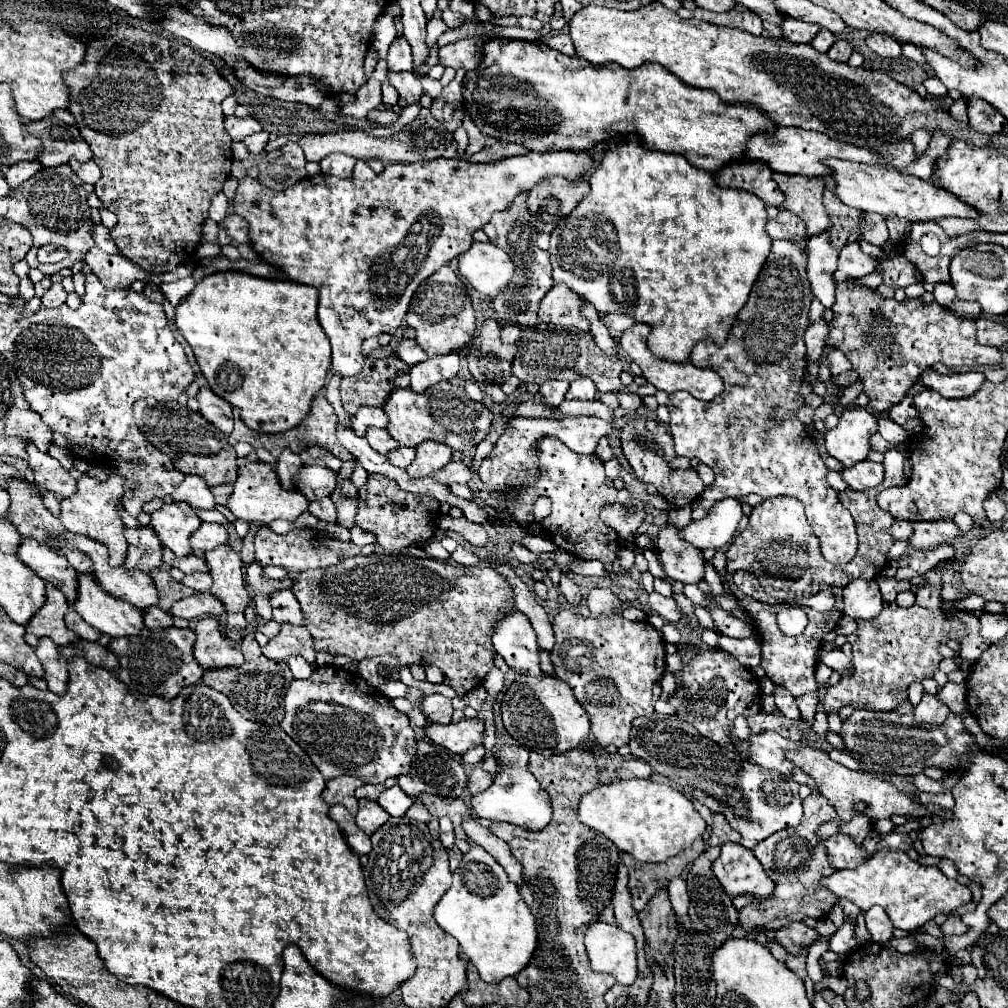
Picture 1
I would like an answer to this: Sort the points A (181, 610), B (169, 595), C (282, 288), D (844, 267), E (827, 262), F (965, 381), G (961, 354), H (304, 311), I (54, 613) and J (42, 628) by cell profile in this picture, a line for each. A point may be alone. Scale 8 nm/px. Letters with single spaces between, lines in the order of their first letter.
A
B
C H
D
E
F
G
I J

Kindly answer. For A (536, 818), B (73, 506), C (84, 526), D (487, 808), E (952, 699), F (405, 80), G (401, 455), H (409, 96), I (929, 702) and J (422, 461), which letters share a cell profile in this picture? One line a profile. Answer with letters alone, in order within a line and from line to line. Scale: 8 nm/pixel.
A D
B C
E
F H
G
I
J

